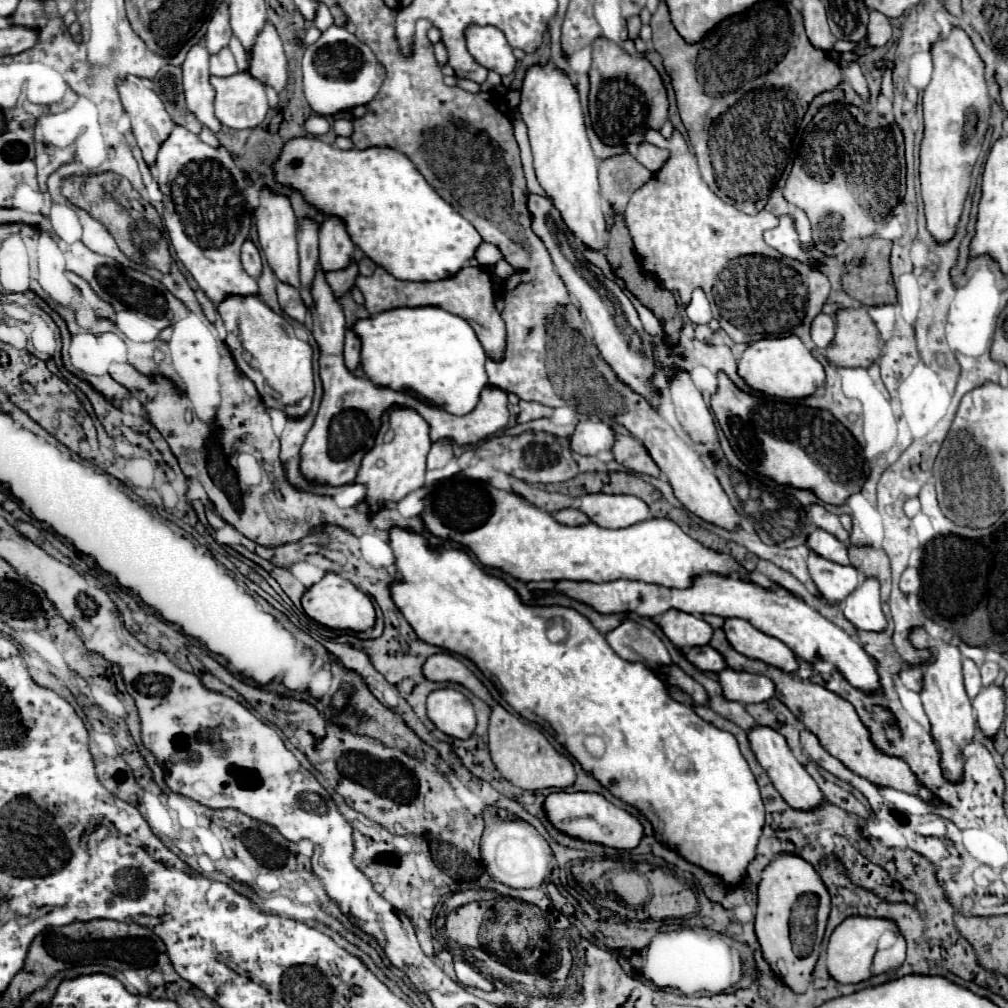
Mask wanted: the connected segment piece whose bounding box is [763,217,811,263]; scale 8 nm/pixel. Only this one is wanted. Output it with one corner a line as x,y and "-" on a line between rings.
779,217
779,225
775,229
767,229
767,233
763,233
763,237
765,237
767,245
777,249
785,257
791,257
791,259
797,259
803,263
811,263
809,253
801,251
801,247
799,247
797,231
793,227
791,217

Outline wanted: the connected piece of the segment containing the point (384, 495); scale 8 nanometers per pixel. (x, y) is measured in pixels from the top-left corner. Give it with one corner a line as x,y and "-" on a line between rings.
389,409
383,415
383,425
375,439
375,445
363,457
361,469
355,477
355,483
367,487
367,495
363,497
363,501
371,505
371,509
379,509
379,505
399,503
409,493
417,491
425,483
425,459
429,449
431,439
425,419
413,409

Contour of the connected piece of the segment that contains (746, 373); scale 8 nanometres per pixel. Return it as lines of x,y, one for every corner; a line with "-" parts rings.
795,335
783,339
763,339
747,345
737,363
737,373
751,389
783,399
807,397
815,391
815,385
825,381
823,365
811,355
811,351

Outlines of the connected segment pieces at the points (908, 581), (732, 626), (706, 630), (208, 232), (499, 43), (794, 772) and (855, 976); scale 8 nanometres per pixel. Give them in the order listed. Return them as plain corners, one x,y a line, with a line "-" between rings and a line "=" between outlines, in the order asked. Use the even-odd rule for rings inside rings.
905,569
905,573
901,575
899,589
901,589
905,595
911,595
911,593
917,593
919,587
921,587
919,571
917,571
917,569
=
725,619
723,631
727,635
727,641
737,653
749,659
759,659
787,673
793,673
797,669
797,659
793,651
779,639
757,631
749,621
=
669,609
667,613
663,613
659,619
659,627
669,637
669,641
683,651
689,647
707,645
713,635
711,625
705,623
701,617
677,609
=
173,127
169,139
159,149
157,165
151,169
151,173
153,177
157,177
157,183
163,193
163,205
165,205
163,219
165,219
171,245
177,251
179,261
187,267
187,271
207,293
207,297
213,303
219,303
227,295
255,295
257,281
243,271
241,259
239,259
241,245
249,237
249,229
251,229
251,209
243,197
247,185
241,169
233,163
229,151
225,147
219,147
219,149
209,147
185,127
-
199,257
207,257
211,263
199,263
=
471,25
465,31
467,49
473,59
499,75
509,75
515,69
515,57
505,35
497,27
=
755,727
749,731
749,743
751,743
751,749
753,749
757,761
767,771
773,787
781,793
781,797
787,801
789,807
793,807
797,811
813,811
813,809
821,807
821,803
823,803
821,789
817,787
813,777
803,769
803,765
793,757
783,735
779,735
777,731
773,731
769,727
=
849,917
845,919
831,935
827,947
827,969
829,975
839,983
859,983
871,977
871,963
877,953
879,937
893,927
887,919
871,919
871,917

